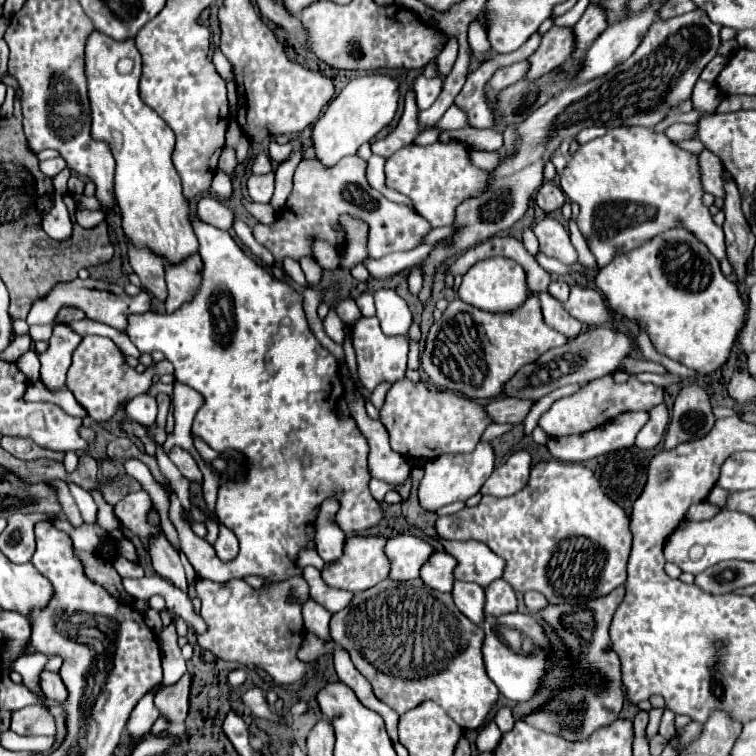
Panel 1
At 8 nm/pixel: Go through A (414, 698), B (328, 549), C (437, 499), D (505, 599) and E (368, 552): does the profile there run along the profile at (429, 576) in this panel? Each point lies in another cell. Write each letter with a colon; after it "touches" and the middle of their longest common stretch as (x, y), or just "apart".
A: touches (432, 587)
B: apart
C: apart
D: apart
E: apart

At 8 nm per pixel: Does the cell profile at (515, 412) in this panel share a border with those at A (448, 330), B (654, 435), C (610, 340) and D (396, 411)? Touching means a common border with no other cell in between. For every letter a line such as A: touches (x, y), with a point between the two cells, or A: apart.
A: touches (492, 398)
B: apart
C: touches (518, 398)
D: touches (485, 413)

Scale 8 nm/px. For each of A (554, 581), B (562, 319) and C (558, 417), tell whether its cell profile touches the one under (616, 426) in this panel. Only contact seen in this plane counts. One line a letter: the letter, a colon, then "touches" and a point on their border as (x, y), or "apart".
A: touches (568, 461)
B: apart
C: touches (598, 425)

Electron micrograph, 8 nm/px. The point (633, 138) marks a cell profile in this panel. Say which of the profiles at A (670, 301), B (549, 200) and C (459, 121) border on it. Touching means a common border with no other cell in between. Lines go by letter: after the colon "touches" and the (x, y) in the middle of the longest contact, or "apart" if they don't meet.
A: touches (664, 231)
B: touches (563, 192)
C: apart

